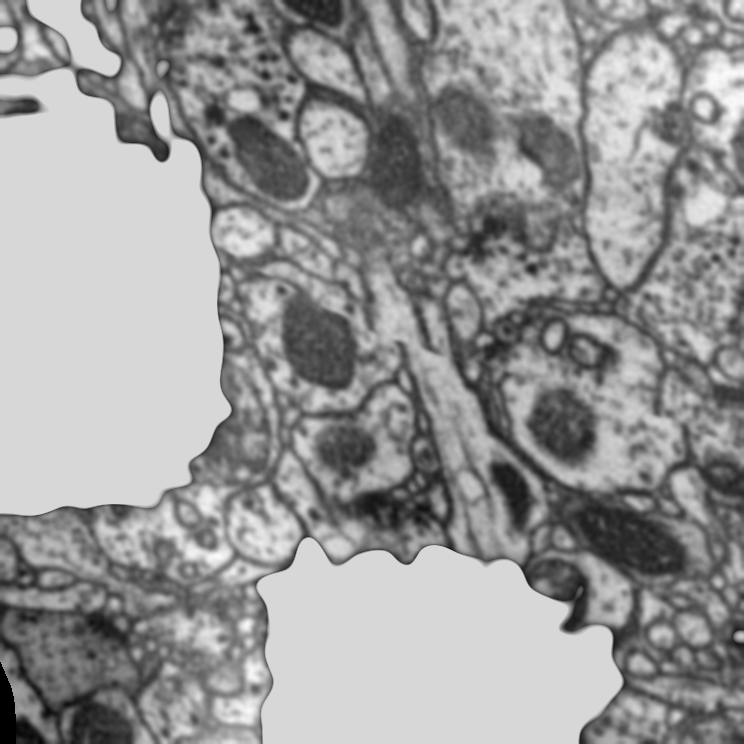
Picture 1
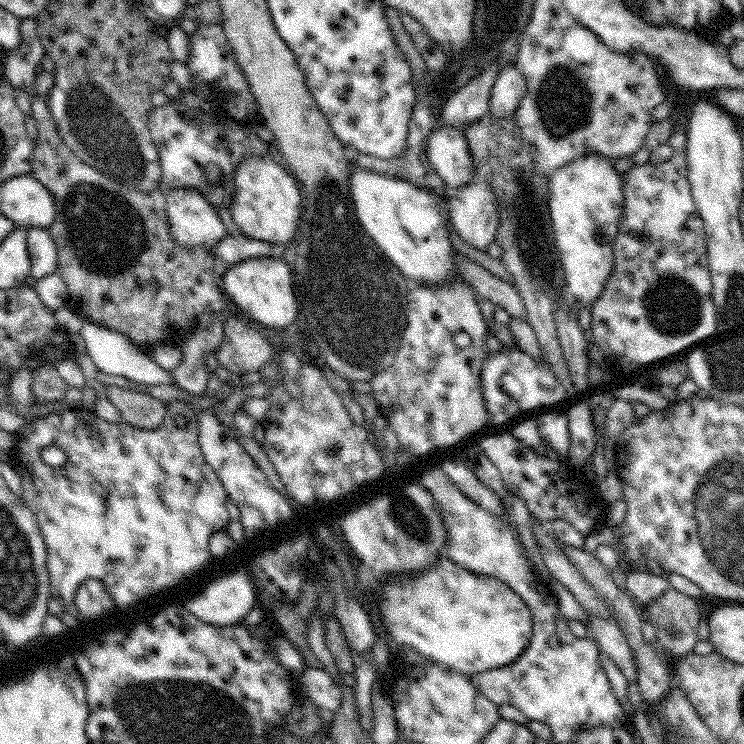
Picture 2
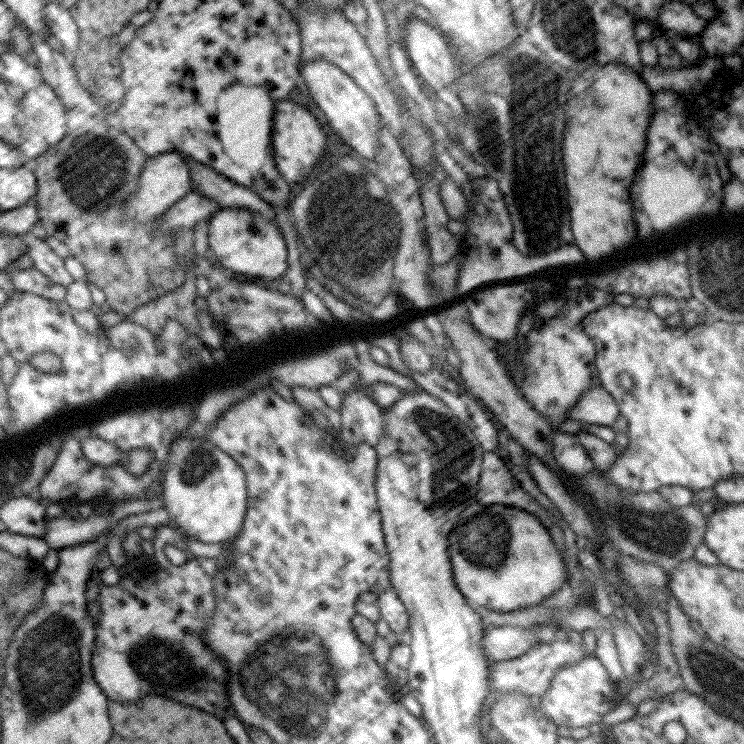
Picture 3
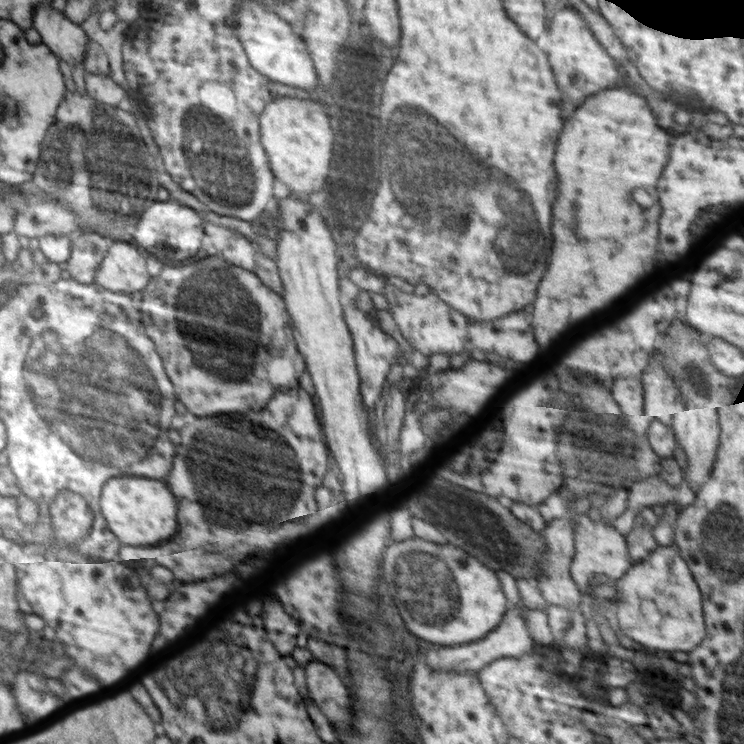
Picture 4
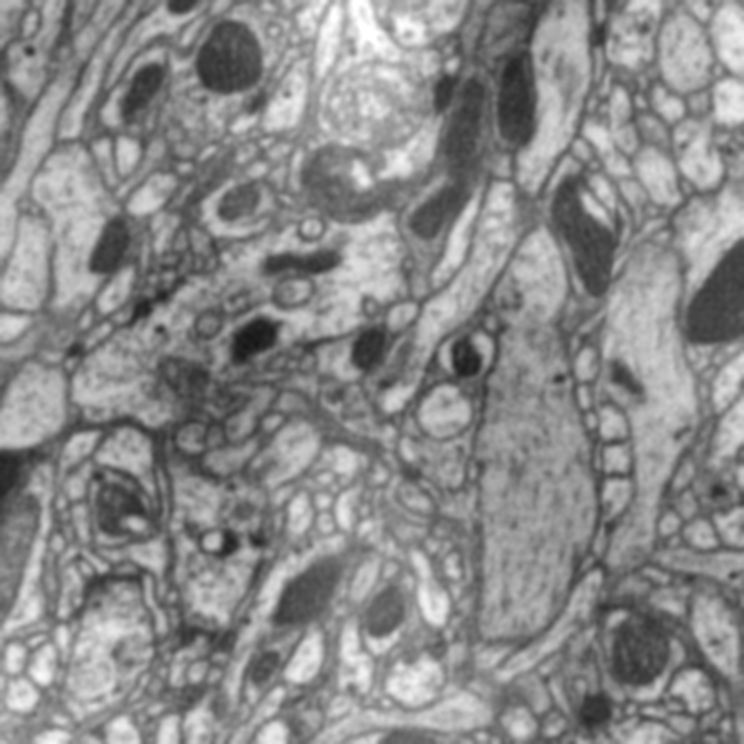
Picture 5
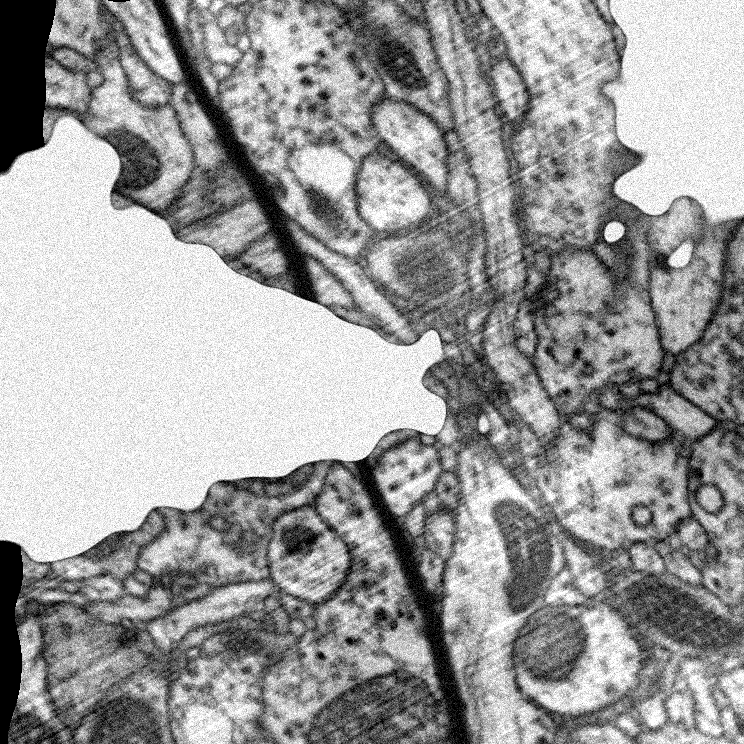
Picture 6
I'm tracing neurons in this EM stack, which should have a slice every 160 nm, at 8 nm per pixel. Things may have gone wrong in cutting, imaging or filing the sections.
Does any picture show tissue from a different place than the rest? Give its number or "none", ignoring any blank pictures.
5

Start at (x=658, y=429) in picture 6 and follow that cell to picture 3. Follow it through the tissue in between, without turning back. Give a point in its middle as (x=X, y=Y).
(x=723, y=399)

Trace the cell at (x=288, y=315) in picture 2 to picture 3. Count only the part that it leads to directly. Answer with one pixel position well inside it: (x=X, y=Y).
(x=245, y=242)

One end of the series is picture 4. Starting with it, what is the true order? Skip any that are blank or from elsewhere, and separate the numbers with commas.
4, 1, 6, 3, 2

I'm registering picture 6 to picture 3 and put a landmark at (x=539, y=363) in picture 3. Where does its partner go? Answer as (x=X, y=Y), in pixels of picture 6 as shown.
(x=618, y=462)

